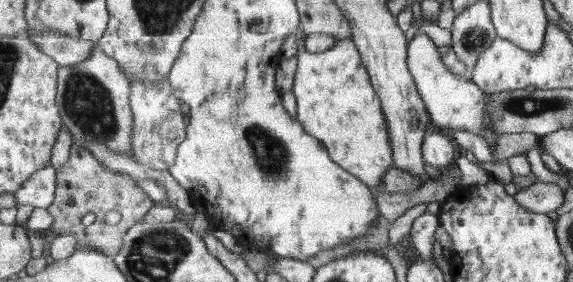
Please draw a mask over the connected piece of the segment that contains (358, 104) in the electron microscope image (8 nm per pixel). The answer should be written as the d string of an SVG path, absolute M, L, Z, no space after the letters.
M353 35L338 41L332 49L322 53L310 53L302 47L298 57L300 57L300 65L296 69L292 89L297 98L297 119L303 124L304 130L318 137L336 164L347 168L352 175L363 180L372 189L380 188L387 171L395 166L392 139L383 104L371 83L371 75L364 65L363 56Z

